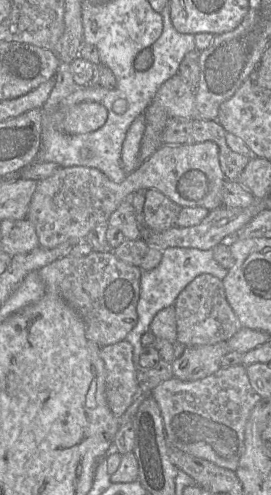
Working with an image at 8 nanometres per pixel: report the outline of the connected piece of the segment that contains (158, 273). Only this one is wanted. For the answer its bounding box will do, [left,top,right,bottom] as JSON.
[125,248,228,385]

